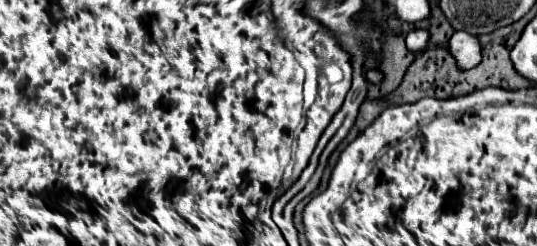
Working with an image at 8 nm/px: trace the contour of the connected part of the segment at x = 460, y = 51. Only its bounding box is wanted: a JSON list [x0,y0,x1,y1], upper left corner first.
[448,31,480,69]

